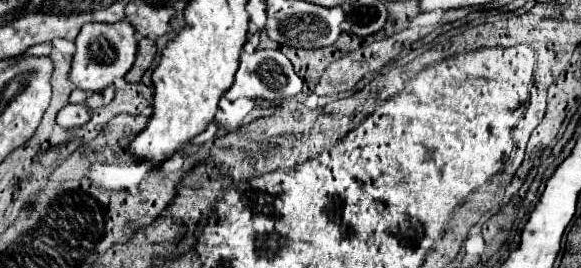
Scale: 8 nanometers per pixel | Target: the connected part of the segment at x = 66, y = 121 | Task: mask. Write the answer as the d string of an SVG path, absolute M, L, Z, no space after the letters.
M65 105L59 115L57 115L57 123L65 129L71 129L71 127L81 127L85 125L87 121L91 119L91 113L89 113L89 107L85 105Z

